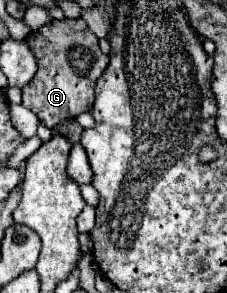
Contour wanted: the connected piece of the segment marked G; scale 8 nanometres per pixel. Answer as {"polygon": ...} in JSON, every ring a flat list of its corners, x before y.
{"polygon":[[52,21,50,25,44,25,38,31,30,33,26,37,26,43,36,57,38,71,22,91,22,105,34,111,48,129,90,111,96,95,96,81,106,71,110,57,100,51,98,37,88,29,86,21]]}

